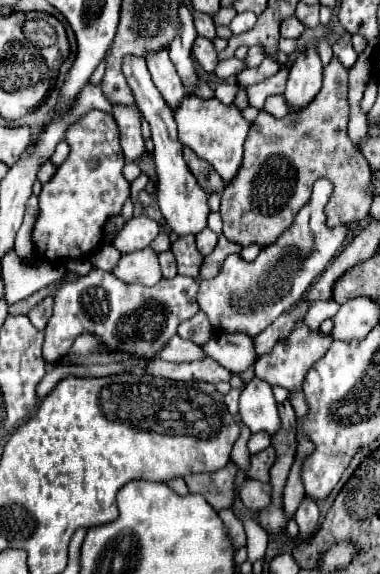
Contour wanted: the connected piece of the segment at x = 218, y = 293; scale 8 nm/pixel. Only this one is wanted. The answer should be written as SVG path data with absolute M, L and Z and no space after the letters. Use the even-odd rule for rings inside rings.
M317 180L311 200L297 212L289 230L285 230L273 244L261 248L259 256L253 262L245 262L241 254L229 254L219 270L219 276L215 278L201 278L199 270L205 256L197 250L193 234L179 236L171 244L179 274L199 280L197 304L199 310L207 314L209 324L215 332L245 332L255 338L259 332L271 326L277 316L285 314L297 302L301 302L303 294L313 286L317 276L335 258L349 232L347 226L327 226L325 204L329 200L329 194L329 182Z

